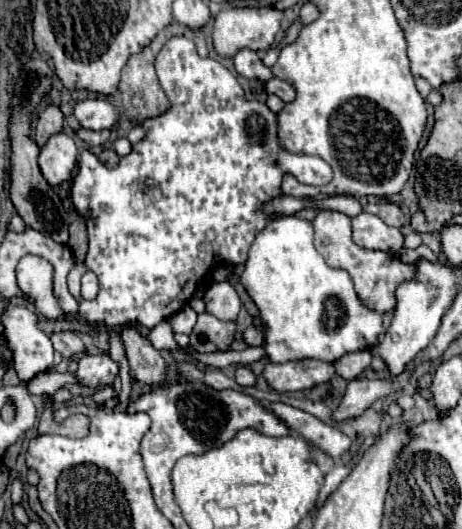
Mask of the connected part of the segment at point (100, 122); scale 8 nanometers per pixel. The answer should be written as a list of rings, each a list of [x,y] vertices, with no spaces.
[[[99,99],[77,101],[73,113],[79,119],[81,127],[93,131],[111,129],[115,123],[121,121],[121,111],[117,111],[117,107],[113,107],[109,101],[99,101]]]

